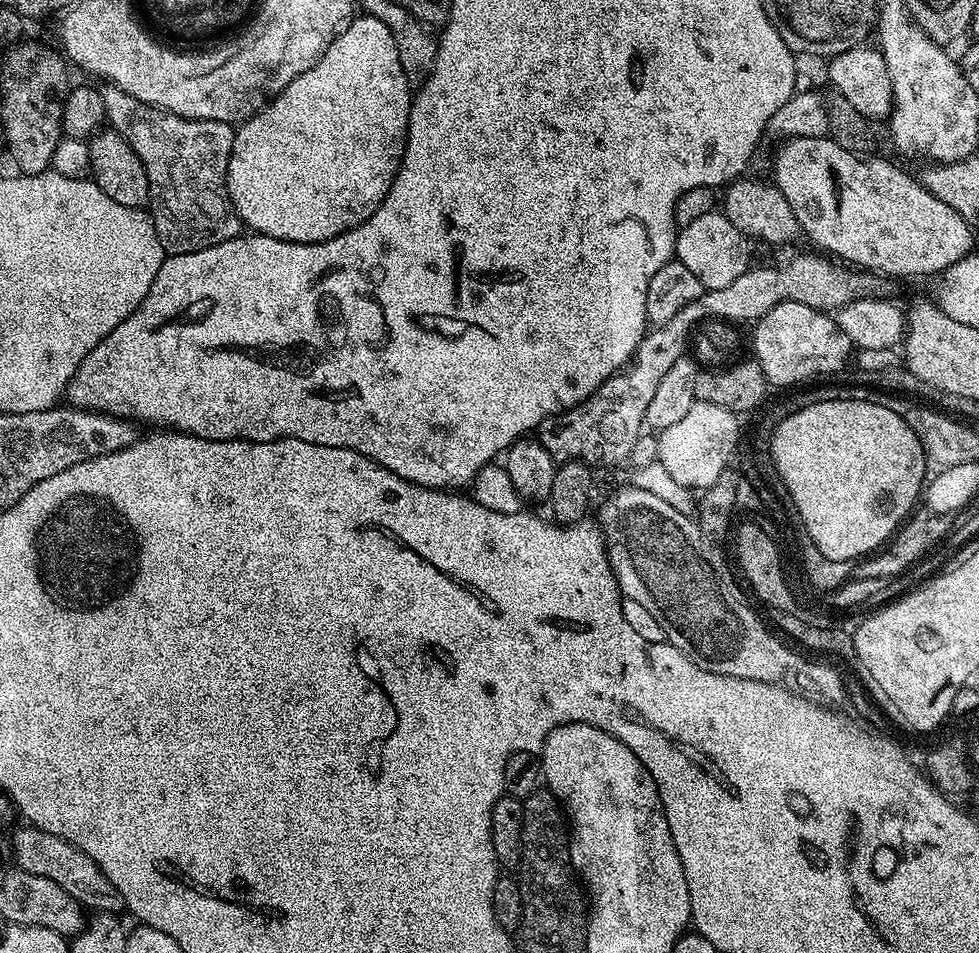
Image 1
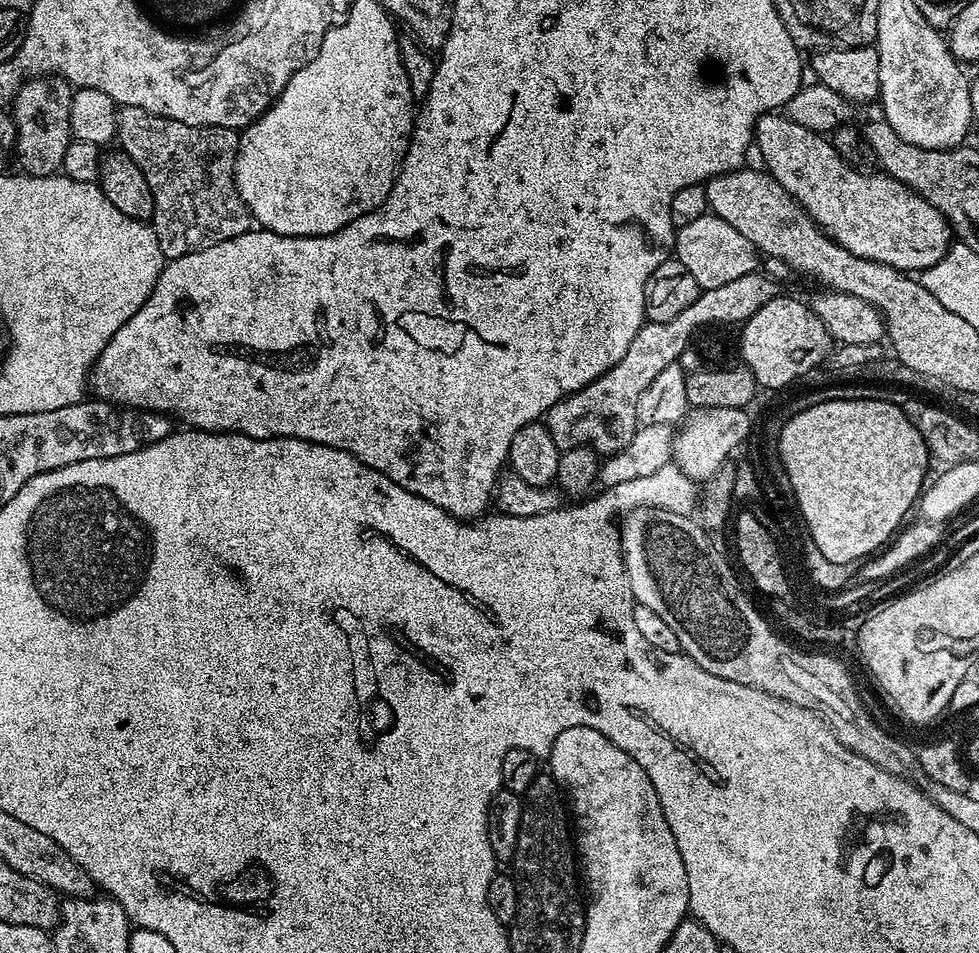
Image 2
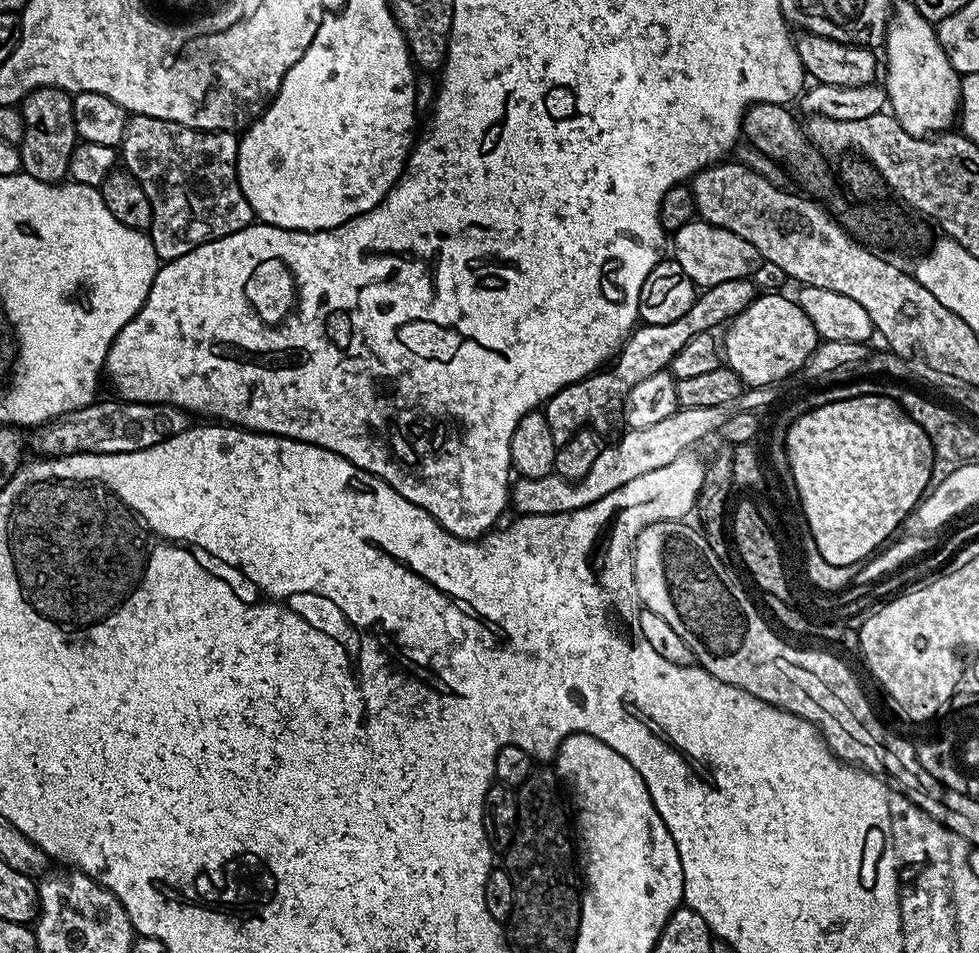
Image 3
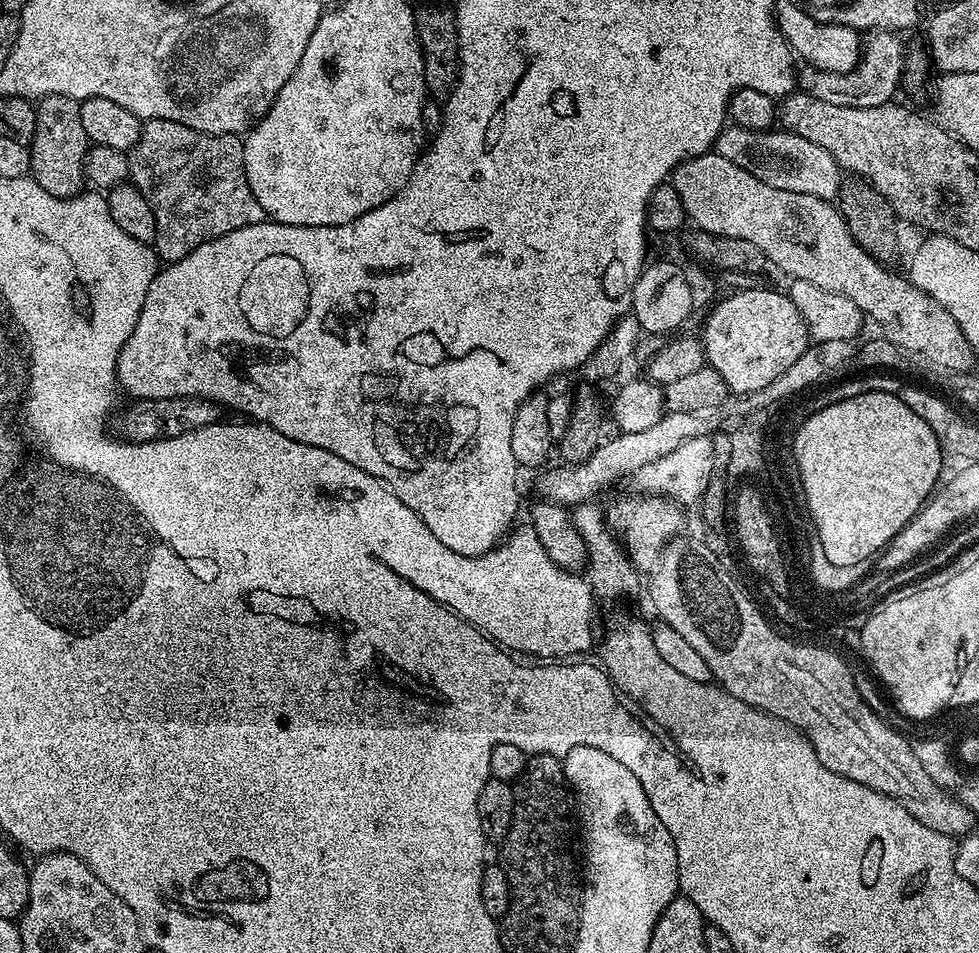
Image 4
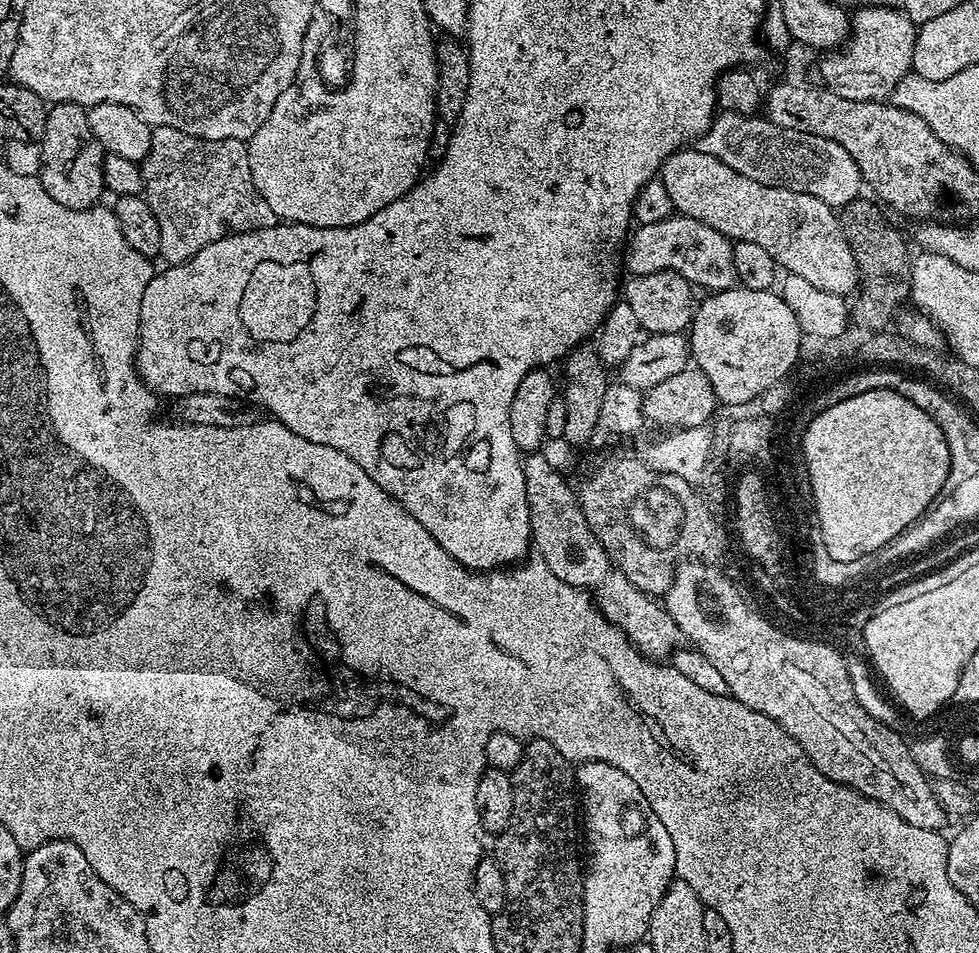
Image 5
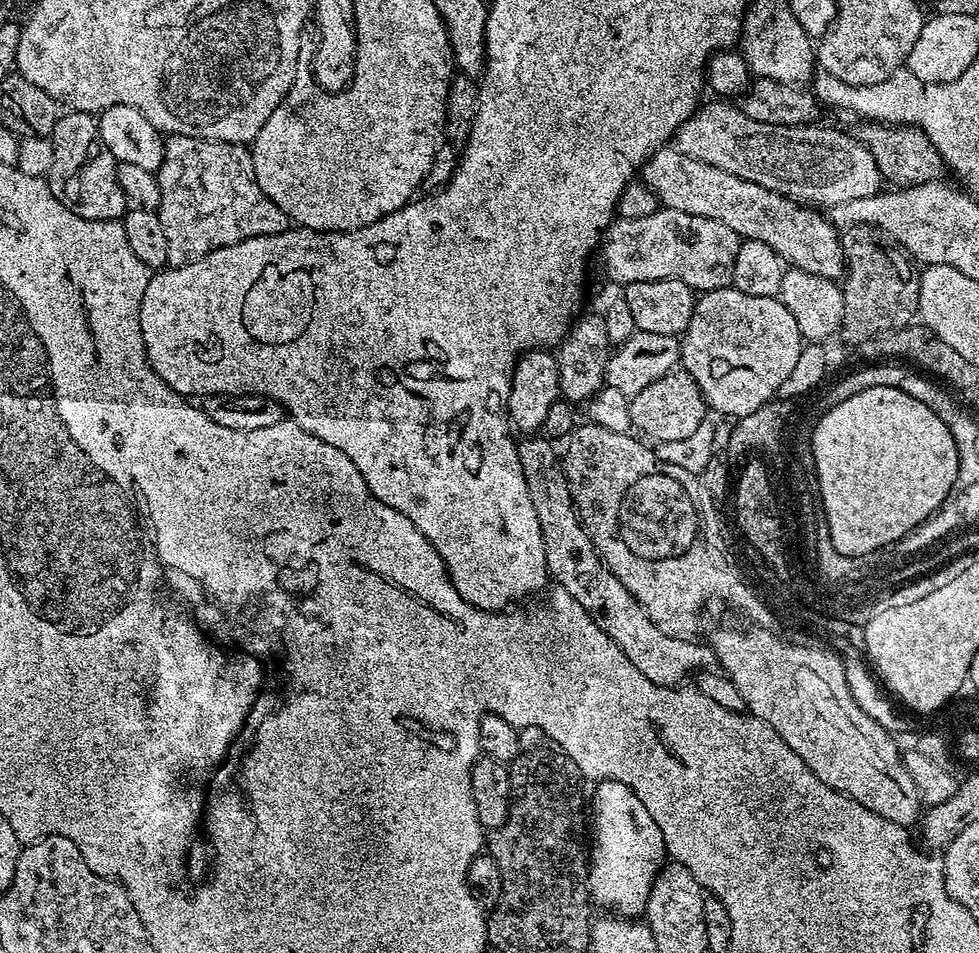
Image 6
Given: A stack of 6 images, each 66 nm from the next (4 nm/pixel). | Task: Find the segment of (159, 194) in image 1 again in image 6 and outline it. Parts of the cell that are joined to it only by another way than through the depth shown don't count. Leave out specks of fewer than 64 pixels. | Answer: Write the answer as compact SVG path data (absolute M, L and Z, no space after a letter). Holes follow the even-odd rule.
M169 135L164 141L164 161L156 173L156 181L160 187L158 211L166 230L169 268L181 268L222 246L234 246L255 236L278 234L290 227L288 216L258 186L252 153L243 144Z

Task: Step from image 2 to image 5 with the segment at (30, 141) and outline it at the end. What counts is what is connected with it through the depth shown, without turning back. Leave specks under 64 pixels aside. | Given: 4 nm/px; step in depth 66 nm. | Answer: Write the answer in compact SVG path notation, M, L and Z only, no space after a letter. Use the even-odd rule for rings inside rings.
M54 104L49 107L48 117L46 118L46 130L42 138L38 141L40 153L42 154L42 166L38 177L40 185L62 206L70 210L86 212L90 208L97 207L101 203L100 195L105 195L104 187L104 158L105 150L90 134L90 122L88 113L79 104Z

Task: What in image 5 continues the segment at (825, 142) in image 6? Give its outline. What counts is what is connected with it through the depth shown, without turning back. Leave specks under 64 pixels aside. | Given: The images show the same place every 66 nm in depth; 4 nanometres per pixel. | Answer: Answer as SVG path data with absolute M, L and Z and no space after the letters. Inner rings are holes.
M720 112L713 119L708 129L700 135L699 151L710 154L710 158L718 158L718 162L726 162L730 170L738 170L738 174L746 174L746 178L754 178L754 182L762 182L766 186L778 186L786 190L794 190L802 194L814 194L814 198L822 198L834 210L840 210L856 197L861 195L862 177L858 164L842 146L830 142L828 138L818 138L814 134L802 134L798 130L786 130L772 123L763 115L742 116L733 112Z

